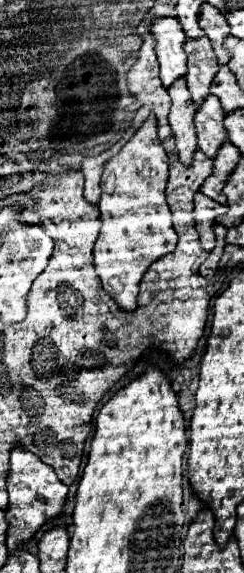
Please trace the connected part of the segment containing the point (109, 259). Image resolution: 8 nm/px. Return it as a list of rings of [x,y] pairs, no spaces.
[[[149,115],[133,139],[103,169],[103,195],[99,201],[103,227],[93,249],[95,273],[103,289],[123,311],[135,311],[139,283],[151,263],[177,247],[177,233],[165,201],[167,161],[169,157],[157,137],[157,119]]]

